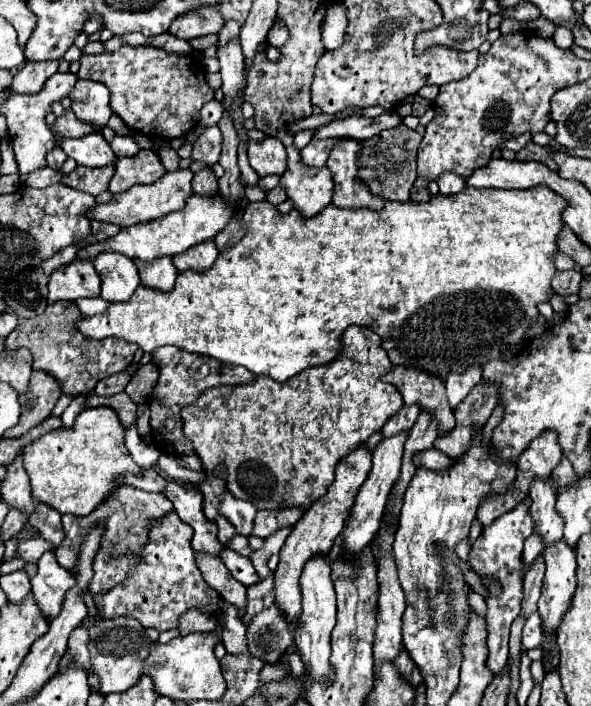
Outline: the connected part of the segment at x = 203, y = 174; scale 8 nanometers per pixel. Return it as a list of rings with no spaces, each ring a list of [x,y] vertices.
[[[204,167],[202,171],[198,171],[194,175],[192,191],[194,193],[206,193],[206,195],[214,195],[218,191],[218,179],[210,167]]]

